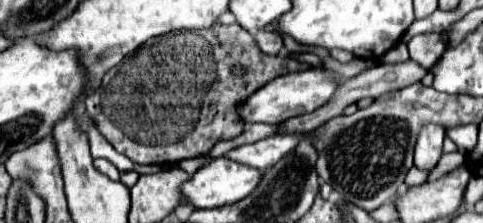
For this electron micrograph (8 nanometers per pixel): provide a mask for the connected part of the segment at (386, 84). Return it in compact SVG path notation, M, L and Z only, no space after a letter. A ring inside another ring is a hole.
M413 59L403 61L403 63L393 63L393 65L389 65L389 63L373 65L371 69L359 73L357 77L345 79L345 81L337 87L337 95L333 95L333 97L329 99L329 103L325 103L323 107L315 109L313 113L307 113L307 115L301 115L301 117L291 117L291 119L283 121L283 123L279 125L279 129L277 129L277 135L293 135L293 133L303 133L303 131L313 131L313 129L321 127L325 121L329 121L329 119L333 119L333 117L341 115L347 105L357 103L357 101L361 101L361 99L365 99L365 97L375 97L375 99L377 99L377 97L381 97L383 93L391 93L391 91L405 89L405 87L409 87L409 85L421 81L423 77L425 77L425 73L427 73L427 69L423 69L423 67L421 67L419 63L415 63Z

